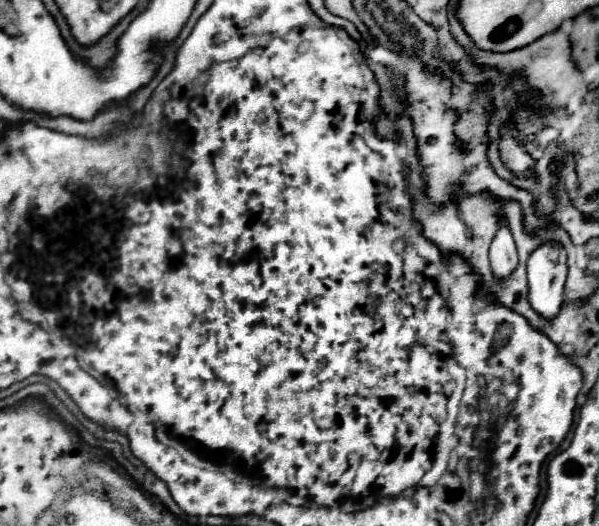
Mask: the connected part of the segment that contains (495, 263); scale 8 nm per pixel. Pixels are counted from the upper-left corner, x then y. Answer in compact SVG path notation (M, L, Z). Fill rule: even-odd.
M502 221L498 235L494 237L490 245L490 267L498 279L508 279L508 275L516 271L516 263L518 263L516 245L514 245L510 229Z

